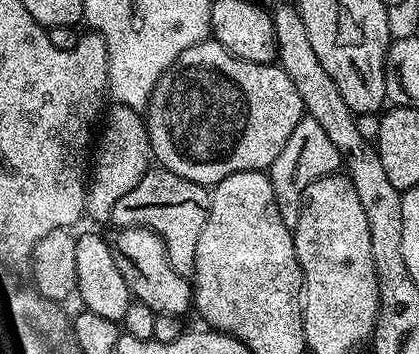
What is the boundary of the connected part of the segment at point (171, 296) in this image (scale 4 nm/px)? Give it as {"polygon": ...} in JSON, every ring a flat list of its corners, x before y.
{"polygon":[[119,229,116,234,115,241,113,237,114,248,124,262,127,260,131,264,124,264,122,270,127,286,131,289,132,298,138,299,141,303,145,303,145,307,149,307,157,315,164,313,170,317,182,318,184,316,183,312,189,307,190,309,192,308,193,285,188,278,181,276,167,261,167,248,163,245,162,239,151,229]]}

